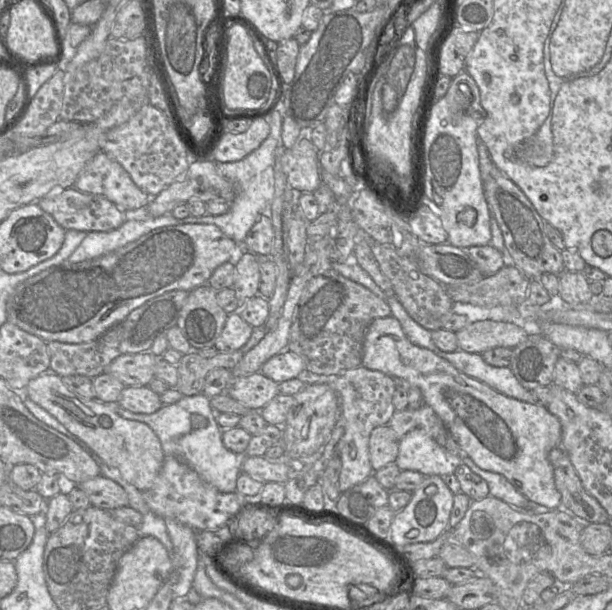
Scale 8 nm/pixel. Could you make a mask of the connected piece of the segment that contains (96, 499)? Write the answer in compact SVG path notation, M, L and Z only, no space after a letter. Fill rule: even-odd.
M102 475L76 484L88 497L90 505L113 510L129 505L126 491L115 481Z

